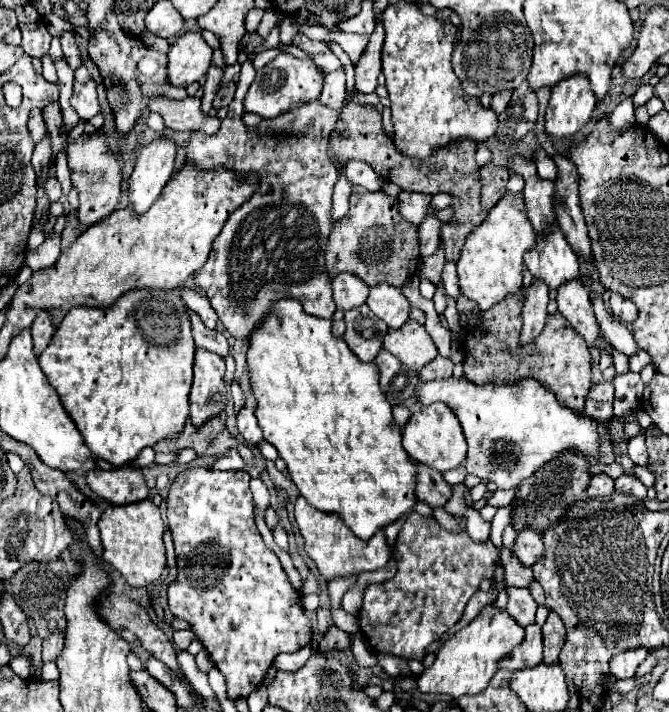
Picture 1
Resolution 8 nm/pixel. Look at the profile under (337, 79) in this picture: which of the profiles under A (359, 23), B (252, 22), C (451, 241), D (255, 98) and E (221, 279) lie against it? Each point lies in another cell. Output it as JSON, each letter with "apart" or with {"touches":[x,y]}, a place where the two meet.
{"A":"apart","B":"apart","C":{"touches":[344,99]},"D":{"touches":[322,87]},"E":{"touches":[326,106]}}

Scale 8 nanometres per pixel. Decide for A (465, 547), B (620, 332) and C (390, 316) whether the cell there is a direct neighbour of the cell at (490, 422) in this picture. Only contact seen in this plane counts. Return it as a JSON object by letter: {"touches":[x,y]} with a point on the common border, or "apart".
{"A":"apart","B":"apart","C":"apart"}

